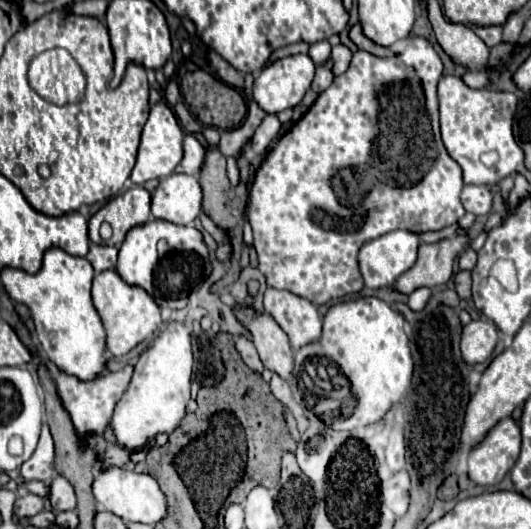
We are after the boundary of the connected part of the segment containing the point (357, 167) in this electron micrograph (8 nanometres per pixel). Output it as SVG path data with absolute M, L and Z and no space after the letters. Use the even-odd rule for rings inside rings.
M408 38L408 46L402 54L396 54L392 58L378 58L366 50L356 50L352 54L352 62L348 70L334 78L334 82L316 98L316 102L310 106L310 110L278 140L274 150L266 156L260 170L256 172L254 184L252 184L252 204L250 204L250 224L254 230L254 248L258 252L258 268L266 276L268 286L278 290L290 290L302 298L308 298L312 304L320 306L332 298L342 298L346 294L360 292L364 286L362 274L358 270L358 250L364 242L378 238L382 234L388 234L392 230L410 230L410 232L428 232L428 230L440 230L444 226L450 226L458 222L464 216L464 206L460 202L460 192L464 188L462 182L462 170L460 166L450 158L446 152L442 138L440 138L440 126L438 126L438 94L436 86L442 76L442 60L432 48L432 44L424 38Z

